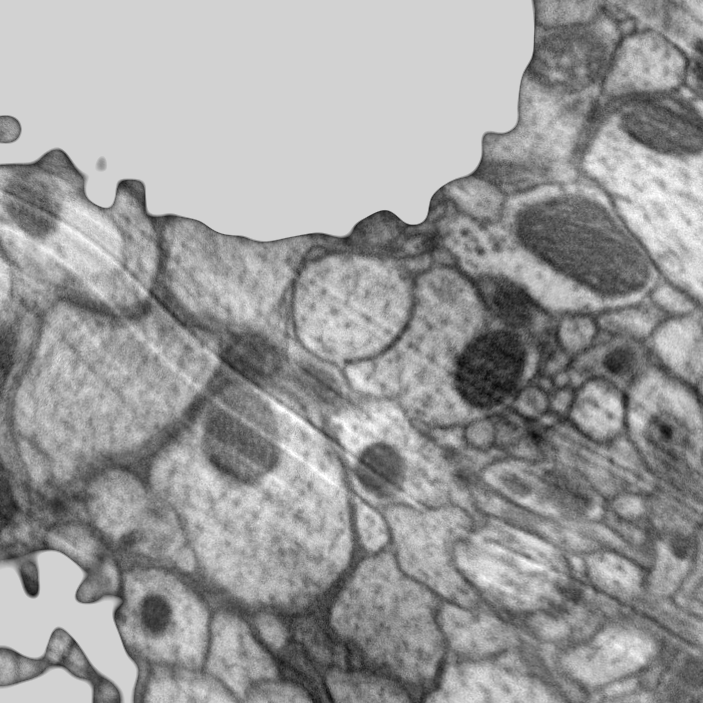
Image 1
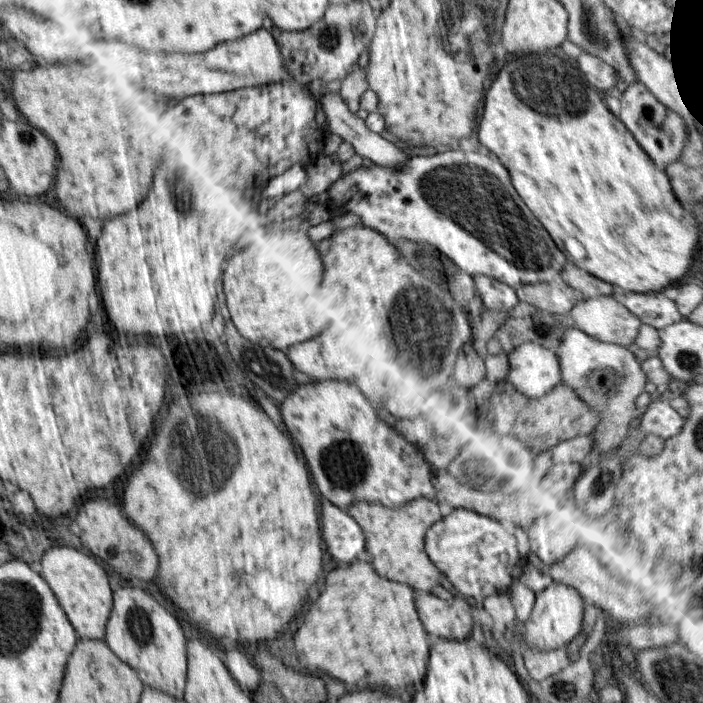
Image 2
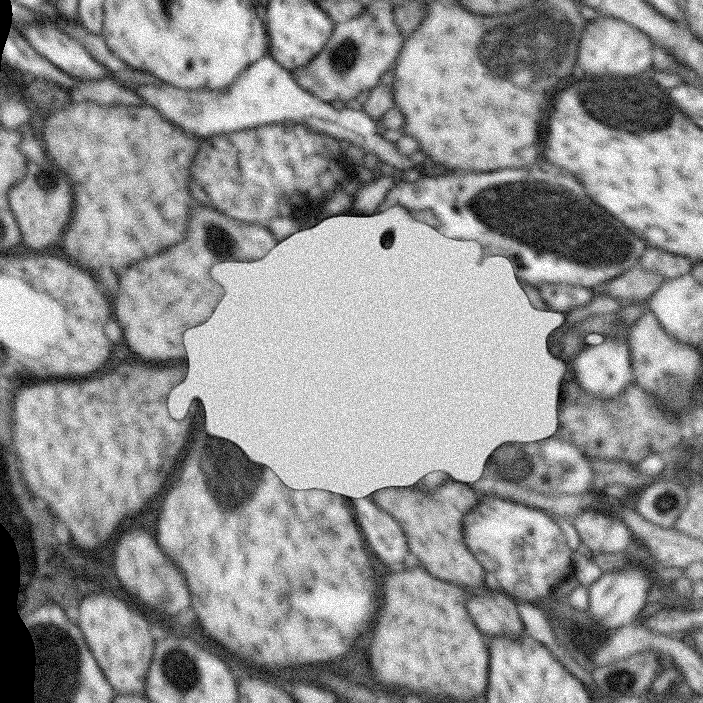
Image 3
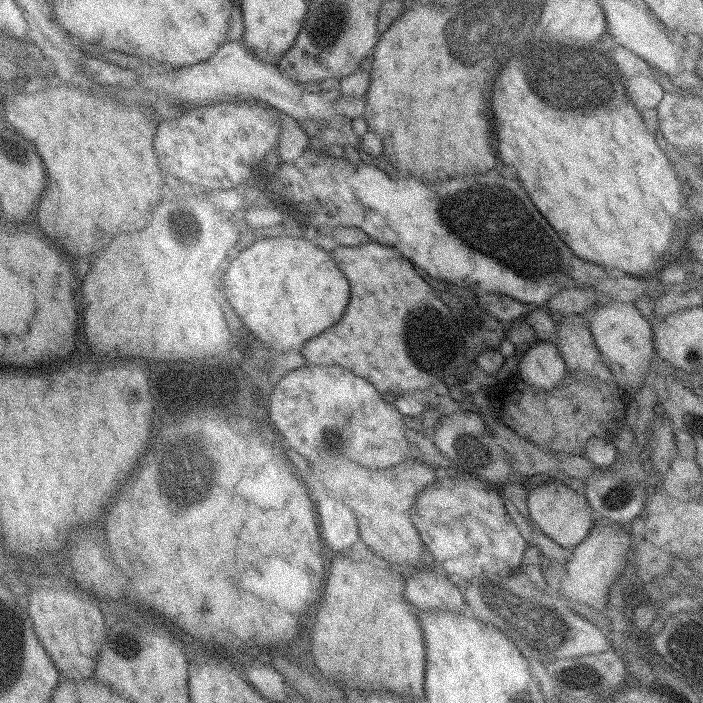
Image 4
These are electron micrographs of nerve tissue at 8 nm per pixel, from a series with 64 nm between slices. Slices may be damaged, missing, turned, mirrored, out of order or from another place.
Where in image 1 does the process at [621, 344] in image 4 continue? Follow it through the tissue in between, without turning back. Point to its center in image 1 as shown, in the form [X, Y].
[683, 346]

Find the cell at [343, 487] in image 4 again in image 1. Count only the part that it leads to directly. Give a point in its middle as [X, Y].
[424, 538]

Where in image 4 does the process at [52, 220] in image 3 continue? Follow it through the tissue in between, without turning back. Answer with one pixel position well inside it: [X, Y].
[15, 167]

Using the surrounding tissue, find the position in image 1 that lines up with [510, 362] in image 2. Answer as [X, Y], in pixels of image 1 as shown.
[574, 398]

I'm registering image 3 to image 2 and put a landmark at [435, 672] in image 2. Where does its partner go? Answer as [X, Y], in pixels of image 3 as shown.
[494, 679]

